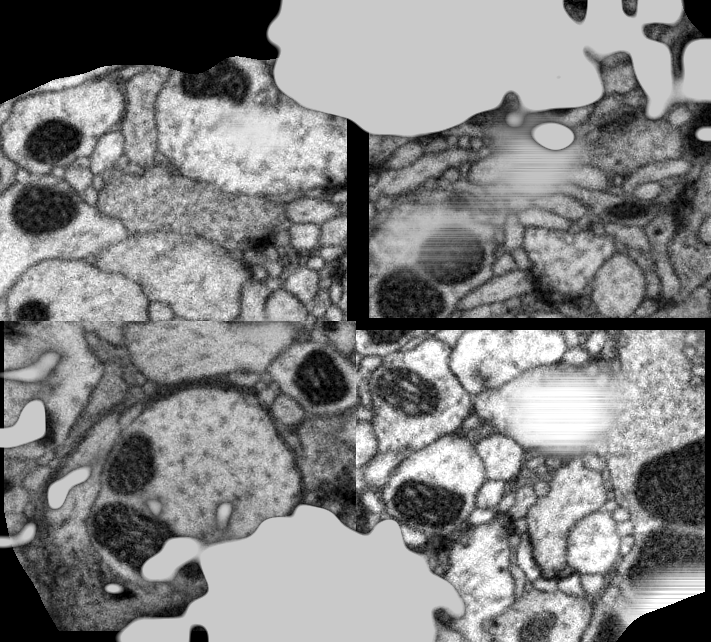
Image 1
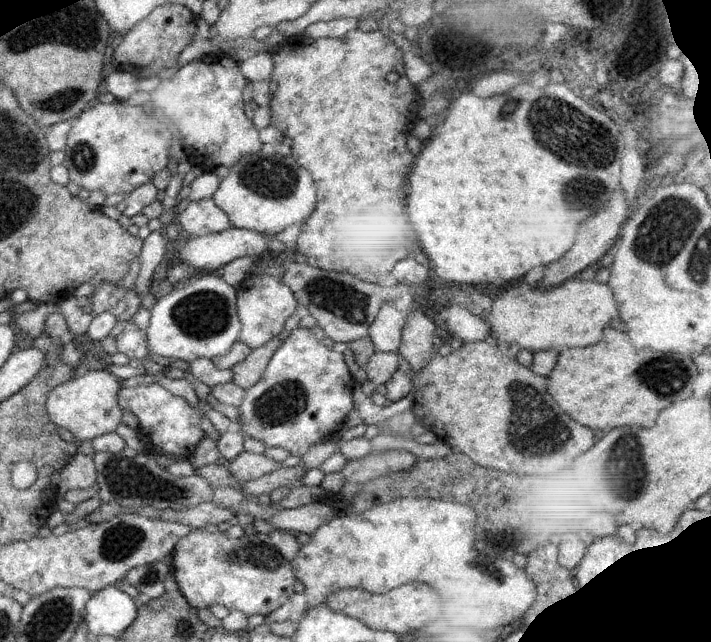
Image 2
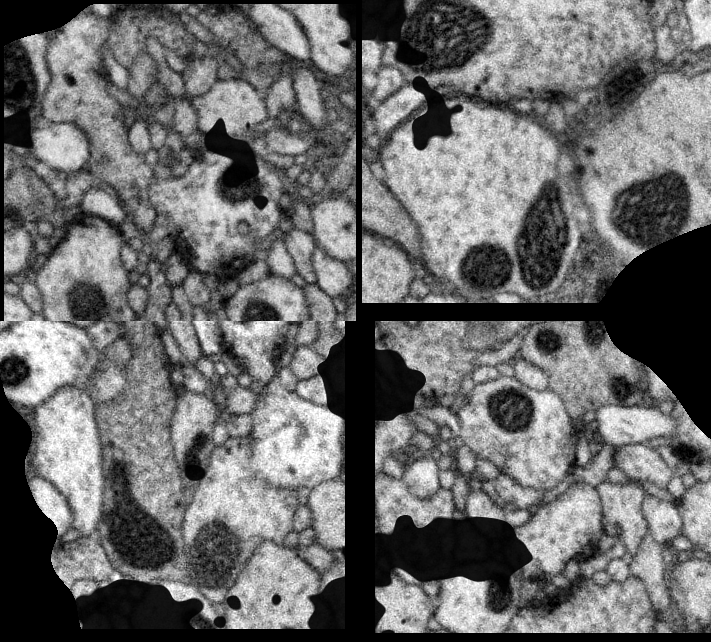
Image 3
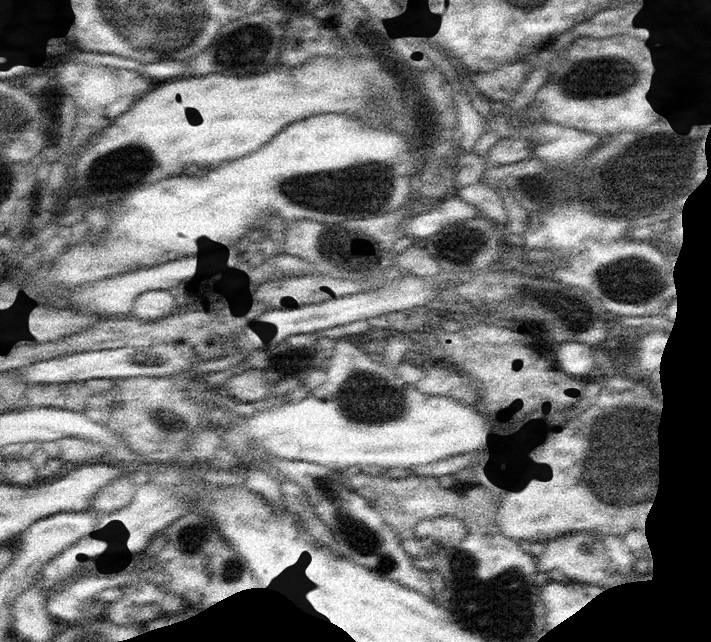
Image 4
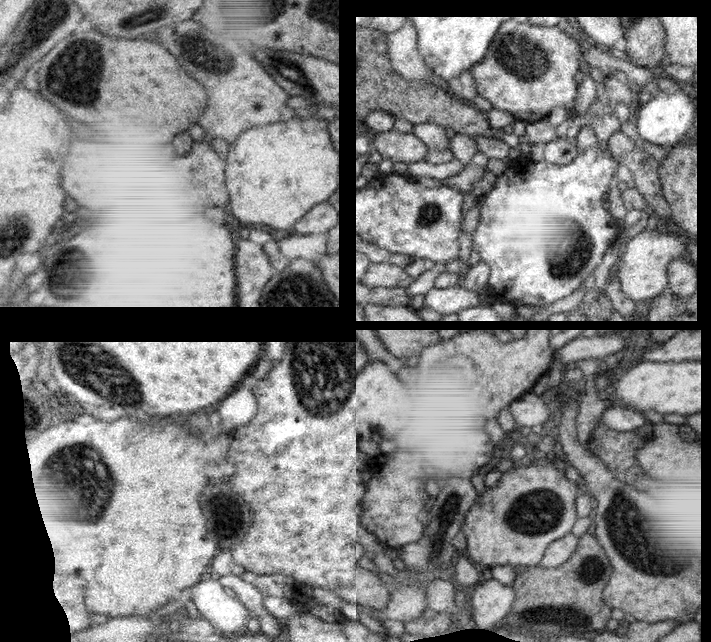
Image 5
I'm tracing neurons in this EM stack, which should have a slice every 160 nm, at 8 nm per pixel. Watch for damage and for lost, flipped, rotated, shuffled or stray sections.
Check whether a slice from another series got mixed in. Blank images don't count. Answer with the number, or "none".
4

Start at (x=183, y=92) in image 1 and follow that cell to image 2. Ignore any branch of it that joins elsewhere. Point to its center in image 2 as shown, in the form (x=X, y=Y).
(x=400, y=541)

